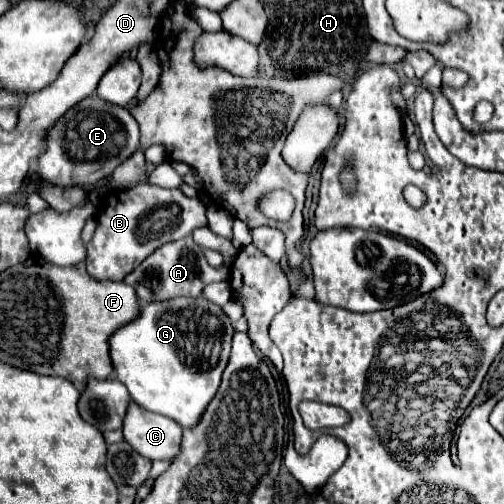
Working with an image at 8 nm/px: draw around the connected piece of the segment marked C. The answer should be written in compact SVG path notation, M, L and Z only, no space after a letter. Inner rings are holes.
M131 402L123 418L123 436L125 440L149 460L175 458L179 452L183 428L167 416L153 414L139 404Z

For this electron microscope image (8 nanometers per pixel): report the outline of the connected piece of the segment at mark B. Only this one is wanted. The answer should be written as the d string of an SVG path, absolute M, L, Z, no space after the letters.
M139 184L125 190L109 192L95 212L97 228L87 244L87 272L95 280L123 280L149 254L167 242L189 236L195 228L207 224L205 204L187 198L179 188L169 190L155 184Z

